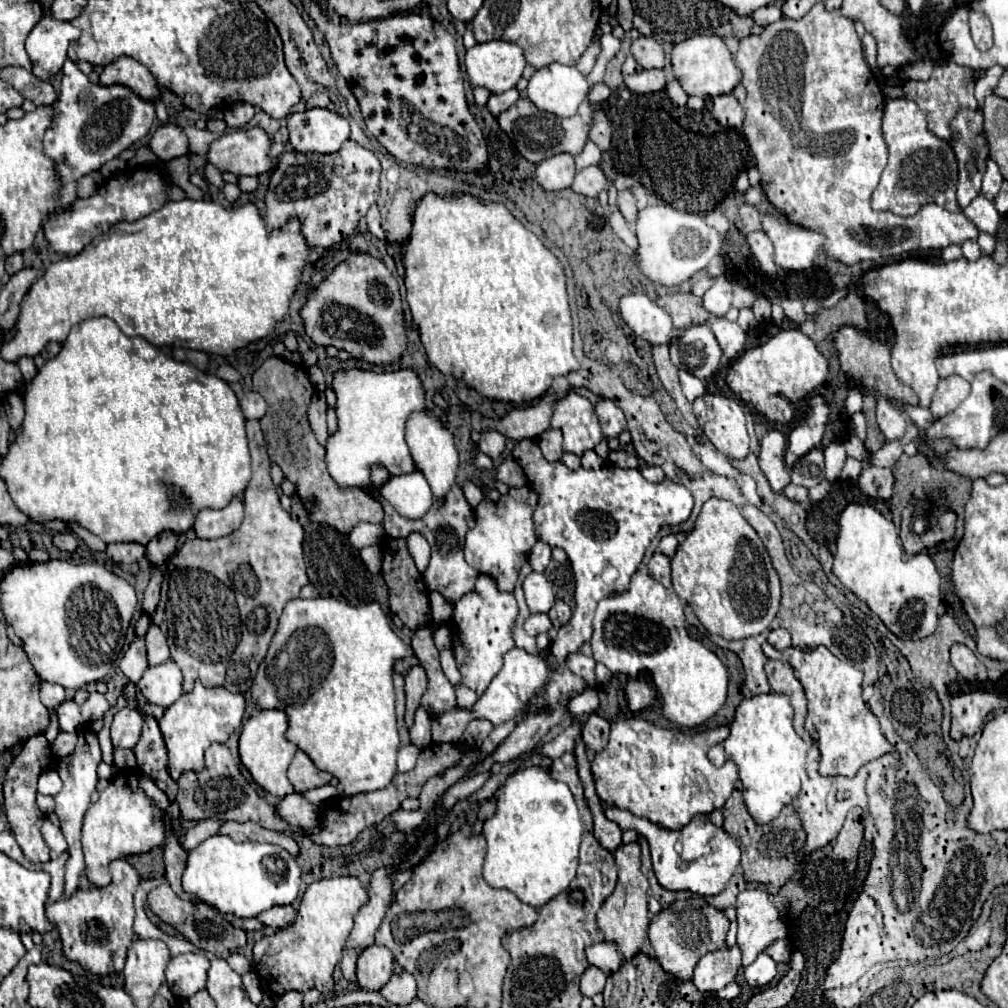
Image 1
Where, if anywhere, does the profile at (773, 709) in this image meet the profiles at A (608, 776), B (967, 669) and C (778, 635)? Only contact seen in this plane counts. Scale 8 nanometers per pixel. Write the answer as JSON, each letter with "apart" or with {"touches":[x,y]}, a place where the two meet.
{"A":{"touches":[725,761]},"B":"apart","C":"apart"}

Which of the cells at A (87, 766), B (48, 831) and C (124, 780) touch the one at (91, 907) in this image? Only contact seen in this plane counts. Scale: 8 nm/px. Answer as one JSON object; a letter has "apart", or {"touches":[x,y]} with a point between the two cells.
{"A":{"touches":[72,894]},"B":"apart","C":{"touches":[108,873]}}

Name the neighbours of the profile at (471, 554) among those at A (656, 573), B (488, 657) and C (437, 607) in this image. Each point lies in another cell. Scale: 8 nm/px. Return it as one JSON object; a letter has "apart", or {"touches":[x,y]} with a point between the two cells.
{"A":"apart","B":{"touches":[495,583]},"C":"apart"}

